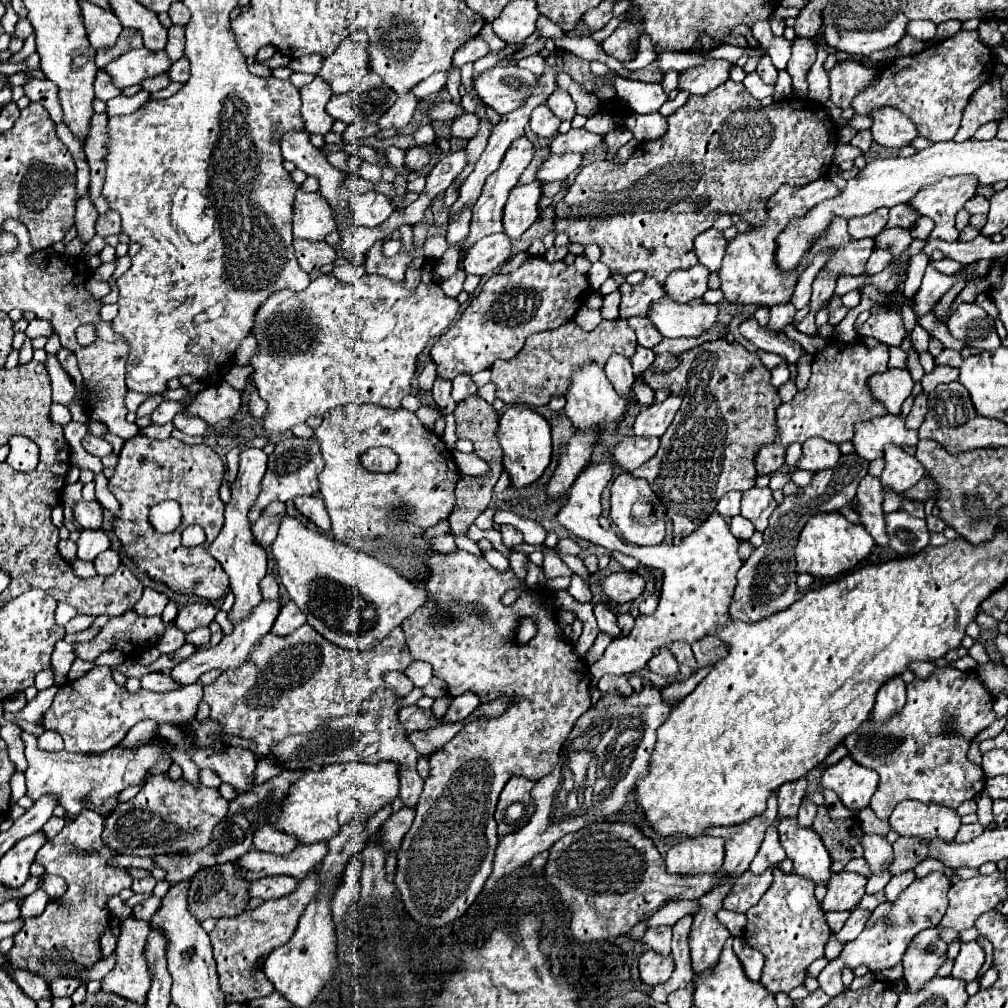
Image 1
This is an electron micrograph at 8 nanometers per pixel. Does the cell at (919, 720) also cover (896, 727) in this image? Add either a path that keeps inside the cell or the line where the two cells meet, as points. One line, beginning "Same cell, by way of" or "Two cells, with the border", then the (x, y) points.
Same cell, by way of (908, 730)

